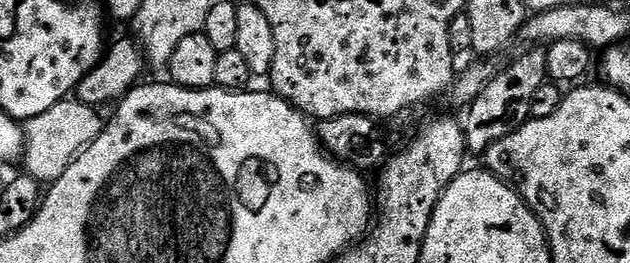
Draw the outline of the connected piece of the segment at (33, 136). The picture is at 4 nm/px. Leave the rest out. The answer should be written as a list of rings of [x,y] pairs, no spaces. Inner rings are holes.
[[[64,100],[53,104],[49,112],[41,112],[41,116],[26,119],[23,126],[22,169],[30,178],[36,178],[41,184],[56,182],[69,168],[71,161],[89,144],[93,144],[93,140],[97,140],[105,120],[110,118],[112,113],[110,105],[96,109],[78,100]]]

